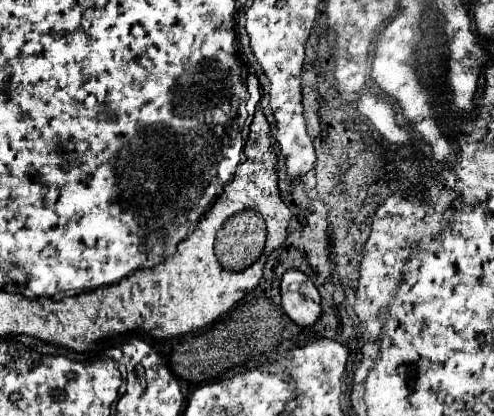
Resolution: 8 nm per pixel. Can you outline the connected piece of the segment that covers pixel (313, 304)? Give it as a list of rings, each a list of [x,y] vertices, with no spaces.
[[[287,270],[281,280],[281,298],[287,316],[299,326],[311,326],[321,316],[321,298],[307,274],[301,270]]]

